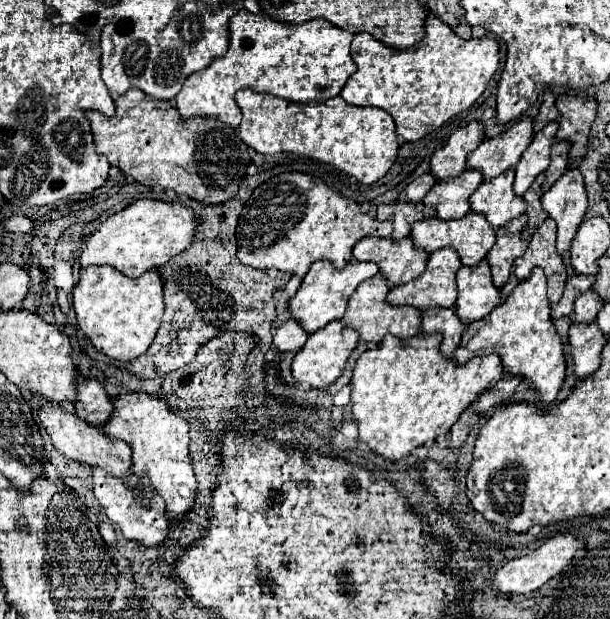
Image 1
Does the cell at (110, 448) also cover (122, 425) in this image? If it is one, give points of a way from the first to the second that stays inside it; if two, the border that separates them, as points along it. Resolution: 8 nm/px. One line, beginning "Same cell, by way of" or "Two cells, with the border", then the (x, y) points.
Two cells, with the border (102, 429), (109, 439), (123, 440), (130, 445), (133, 460), (132, 472)

